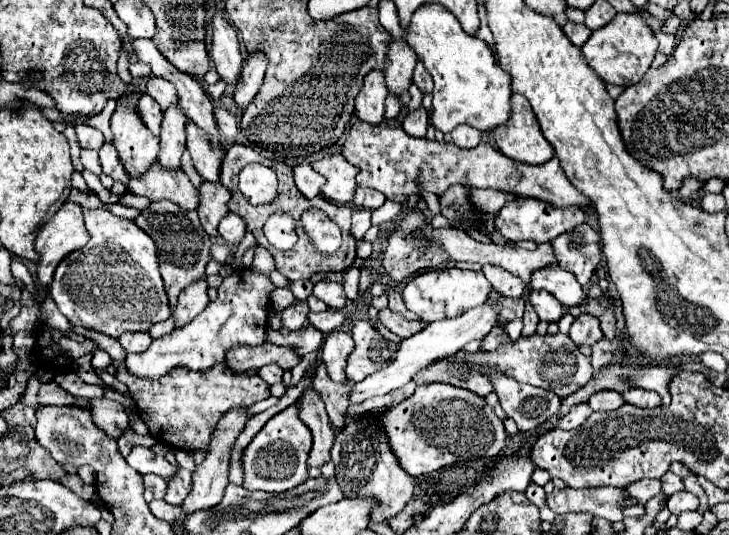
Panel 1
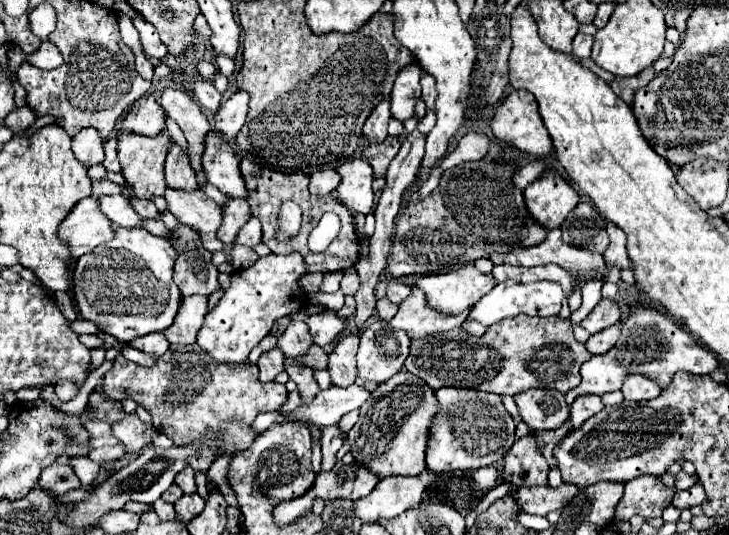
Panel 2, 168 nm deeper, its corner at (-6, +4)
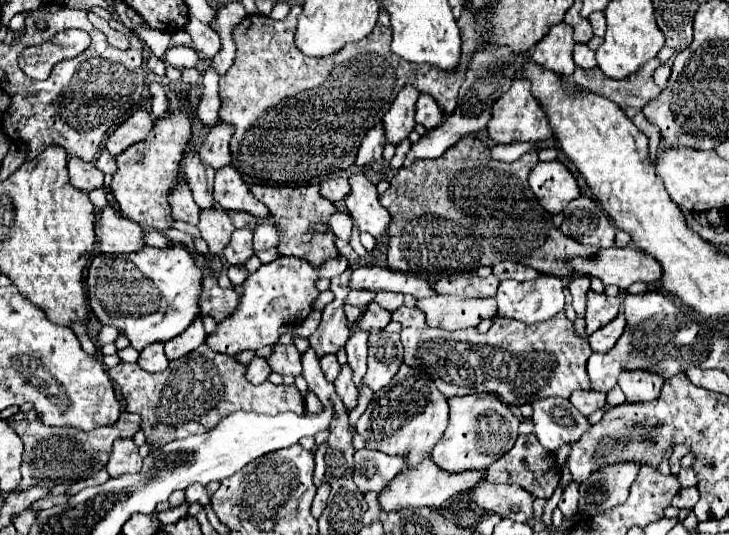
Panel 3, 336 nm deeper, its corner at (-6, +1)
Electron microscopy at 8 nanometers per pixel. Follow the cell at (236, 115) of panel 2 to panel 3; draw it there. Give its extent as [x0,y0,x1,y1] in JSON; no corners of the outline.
[201,122,233,170]

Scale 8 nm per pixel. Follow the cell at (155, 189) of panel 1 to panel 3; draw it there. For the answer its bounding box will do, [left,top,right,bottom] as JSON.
[197,208,235,256]

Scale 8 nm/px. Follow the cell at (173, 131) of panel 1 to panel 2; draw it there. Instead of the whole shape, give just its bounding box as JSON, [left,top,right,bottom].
[165,143,197,191]

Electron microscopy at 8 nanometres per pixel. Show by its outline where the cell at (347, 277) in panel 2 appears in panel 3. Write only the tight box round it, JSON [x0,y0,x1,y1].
[349,266,435,298]

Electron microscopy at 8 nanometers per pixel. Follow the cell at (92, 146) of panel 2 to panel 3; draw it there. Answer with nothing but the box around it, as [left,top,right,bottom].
[69,156,103,192]

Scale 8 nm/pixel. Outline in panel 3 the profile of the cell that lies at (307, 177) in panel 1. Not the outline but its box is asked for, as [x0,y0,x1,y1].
[321,176,349,202]

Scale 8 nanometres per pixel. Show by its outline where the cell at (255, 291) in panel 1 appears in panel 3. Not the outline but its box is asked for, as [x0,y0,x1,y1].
[205,256,349,356]

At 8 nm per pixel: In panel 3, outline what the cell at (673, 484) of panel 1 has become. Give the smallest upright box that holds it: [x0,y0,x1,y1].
[677,468,697,488]

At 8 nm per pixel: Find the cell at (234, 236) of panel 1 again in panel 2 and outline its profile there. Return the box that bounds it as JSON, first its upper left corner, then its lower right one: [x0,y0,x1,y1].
[235,217,263,247]

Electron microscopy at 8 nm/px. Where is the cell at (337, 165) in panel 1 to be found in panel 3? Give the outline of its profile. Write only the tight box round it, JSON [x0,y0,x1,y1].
[345,172,389,242]

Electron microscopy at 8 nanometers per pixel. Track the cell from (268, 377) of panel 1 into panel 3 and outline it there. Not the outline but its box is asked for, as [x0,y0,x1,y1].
[247,356,271,384]

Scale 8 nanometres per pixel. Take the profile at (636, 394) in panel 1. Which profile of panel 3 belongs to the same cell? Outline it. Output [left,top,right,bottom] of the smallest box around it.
[617,372,663,402]

